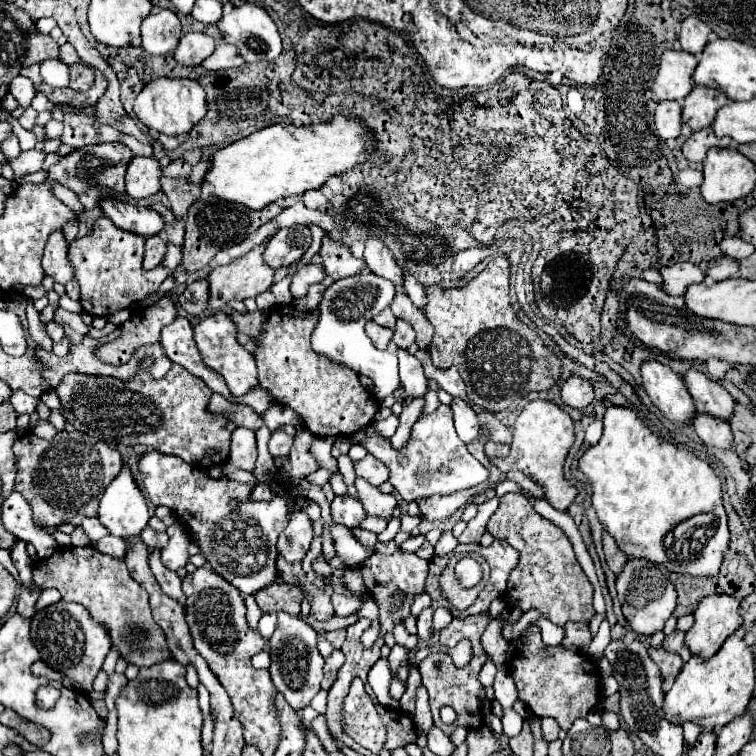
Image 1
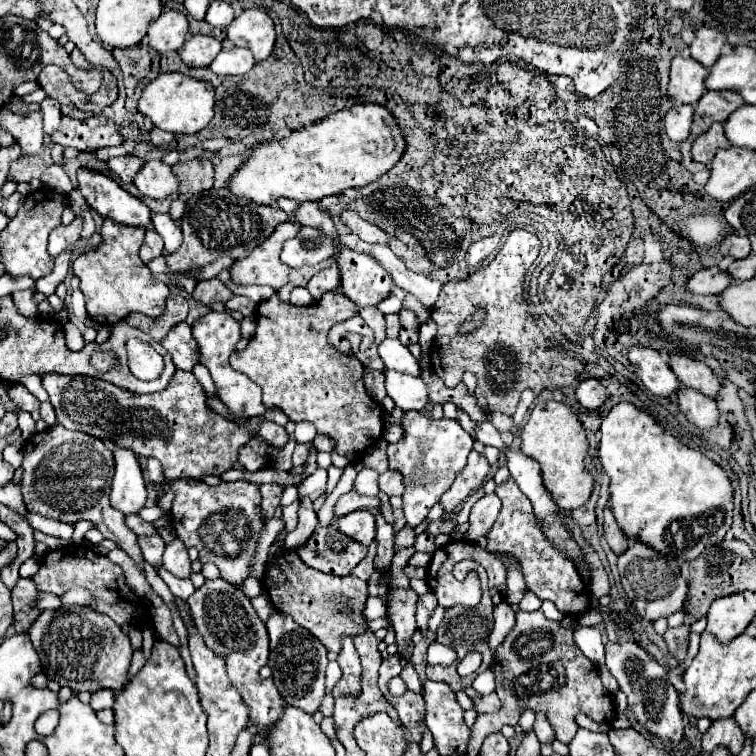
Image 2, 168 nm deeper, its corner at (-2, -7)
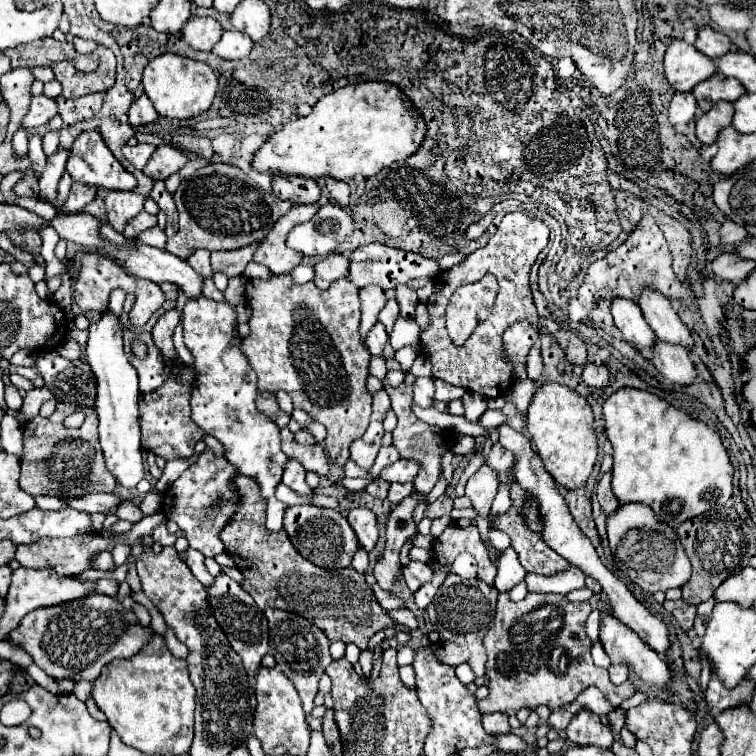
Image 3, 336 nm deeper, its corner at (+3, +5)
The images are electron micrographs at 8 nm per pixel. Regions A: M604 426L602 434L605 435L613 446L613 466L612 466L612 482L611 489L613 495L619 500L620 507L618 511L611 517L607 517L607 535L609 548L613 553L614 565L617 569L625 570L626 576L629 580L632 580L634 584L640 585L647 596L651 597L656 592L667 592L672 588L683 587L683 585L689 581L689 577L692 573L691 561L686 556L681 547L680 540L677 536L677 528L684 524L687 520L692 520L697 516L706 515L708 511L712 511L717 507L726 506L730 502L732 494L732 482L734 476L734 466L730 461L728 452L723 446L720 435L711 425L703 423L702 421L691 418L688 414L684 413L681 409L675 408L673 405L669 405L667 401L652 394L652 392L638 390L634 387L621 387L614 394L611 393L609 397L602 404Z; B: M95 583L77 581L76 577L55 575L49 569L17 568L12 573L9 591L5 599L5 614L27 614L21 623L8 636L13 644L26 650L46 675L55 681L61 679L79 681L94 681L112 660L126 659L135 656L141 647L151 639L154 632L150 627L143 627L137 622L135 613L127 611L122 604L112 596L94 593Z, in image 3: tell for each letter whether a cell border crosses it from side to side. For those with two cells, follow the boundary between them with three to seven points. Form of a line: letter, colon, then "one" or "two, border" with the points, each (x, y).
A: two, border (620, 505), (632, 502), (645, 503), (661, 521), (676, 530)
B: two, border (92, 592), (60, 603), (40, 606), (26, 613)

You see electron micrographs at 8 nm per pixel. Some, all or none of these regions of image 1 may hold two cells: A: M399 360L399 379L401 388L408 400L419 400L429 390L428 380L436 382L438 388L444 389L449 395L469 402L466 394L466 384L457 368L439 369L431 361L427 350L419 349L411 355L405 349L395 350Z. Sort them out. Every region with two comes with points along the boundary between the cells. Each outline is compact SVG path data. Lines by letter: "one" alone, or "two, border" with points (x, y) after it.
A: two, border (415, 355), (423, 368), (424, 374), (429, 379)

